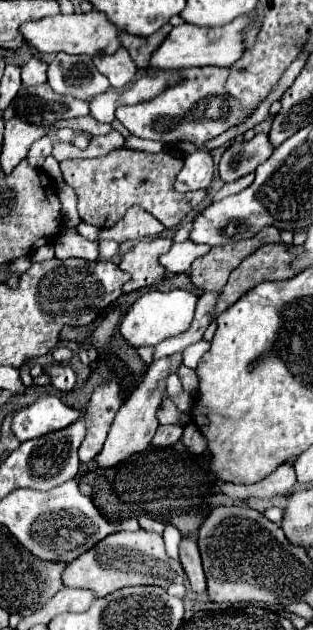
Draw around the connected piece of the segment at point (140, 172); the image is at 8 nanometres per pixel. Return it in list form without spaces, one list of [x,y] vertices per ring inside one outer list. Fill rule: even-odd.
[[[115,149],[97,159],[61,161],[63,179],[75,189],[79,197],[77,209],[81,219],[99,229],[115,225],[119,219],[123,219],[125,211],[133,205],[139,205],[151,215],[155,215],[167,229],[175,229],[187,217],[187,213],[195,209],[207,195],[205,191],[191,191],[185,195],[175,193],[173,183],[181,167],[183,167],[183,159],[177,159],[167,151],[143,153],[131,149]]]

